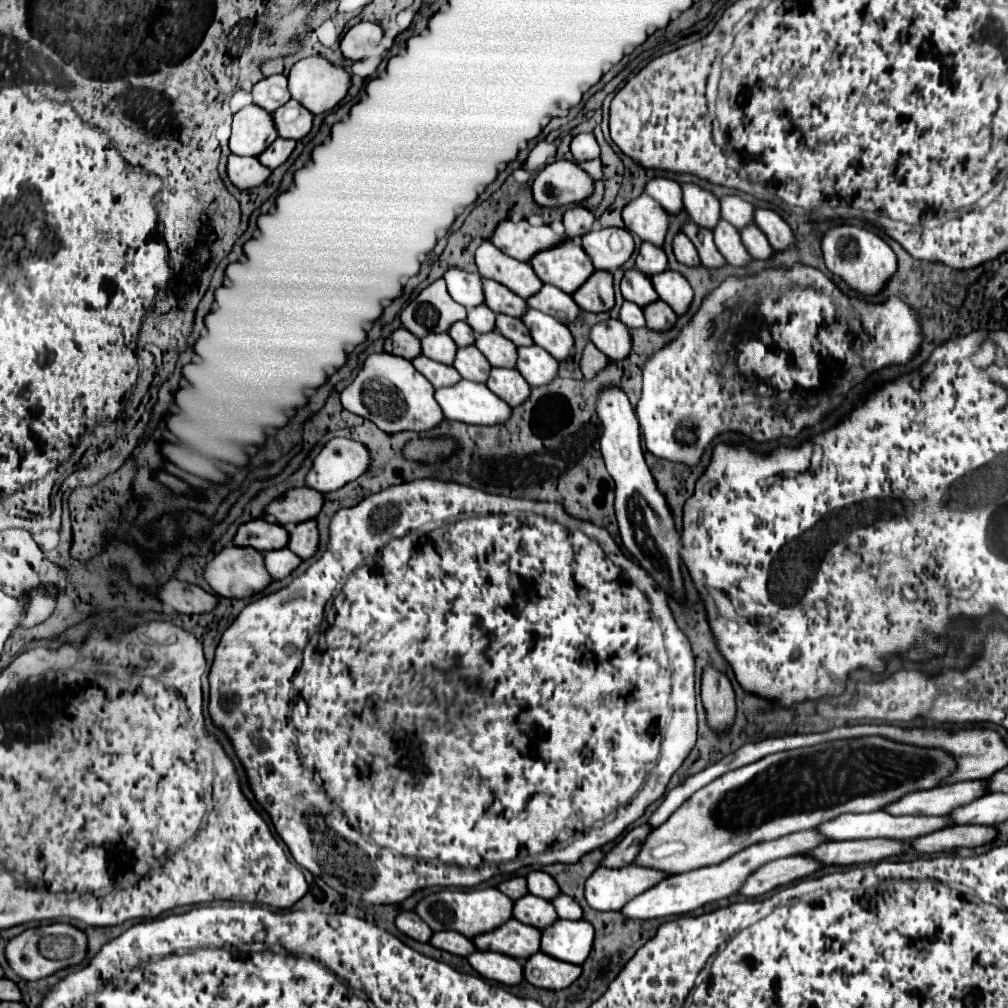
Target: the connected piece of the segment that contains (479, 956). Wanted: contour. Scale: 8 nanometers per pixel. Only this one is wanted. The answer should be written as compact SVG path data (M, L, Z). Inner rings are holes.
M476 950L468 956L468 962L476 972L480 972L480 976L488 980L498 980L506 986L514 986L524 978L522 964L516 958L510 958L506 954Z

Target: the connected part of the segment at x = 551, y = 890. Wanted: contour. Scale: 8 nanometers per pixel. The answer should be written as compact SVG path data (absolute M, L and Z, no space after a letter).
M532 870L532 872L528 872L526 880L528 880L528 892L534 894L534 896L552 900L554 896L560 894L560 888L558 888L558 884L554 882L554 878L552 878L550 874L542 872L542 870Z

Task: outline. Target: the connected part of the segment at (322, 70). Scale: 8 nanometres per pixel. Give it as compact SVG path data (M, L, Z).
M304 58L288 74L288 90L312 114L332 110L348 92L350 76L324 58Z

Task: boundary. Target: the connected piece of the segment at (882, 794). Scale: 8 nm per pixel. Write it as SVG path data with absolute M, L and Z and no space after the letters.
M882 736L836 740L810 748L770 754L758 762L752 762L750 766L726 772L708 786L700 788L662 826L654 828L646 836L644 844L640 846L640 852L634 858L634 864L640 868L654 868L666 874L678 874L688 872L690 868L718 864L750 844L816 828L818 824L832 820L844 812L874 812L902 798L908 792L934 788L944 776L954 770L954 766L956 764L952 756L942 750L898 744Z

